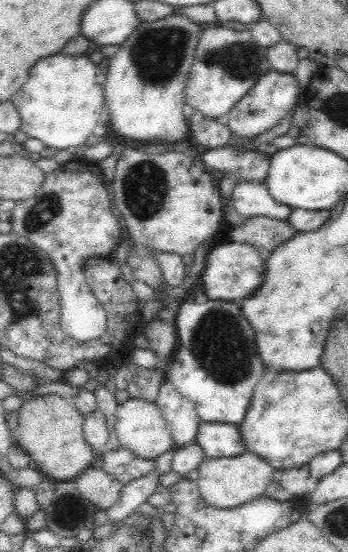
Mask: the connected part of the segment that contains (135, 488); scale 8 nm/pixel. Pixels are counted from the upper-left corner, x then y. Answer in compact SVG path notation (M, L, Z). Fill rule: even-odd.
M156 469L148 473L148 475L134 479L126 484L121 489L117 503L106 511L107 523L120 521L120 519L125 519L138 512L138 507L148 501L159 485L158 476L160 474Z

